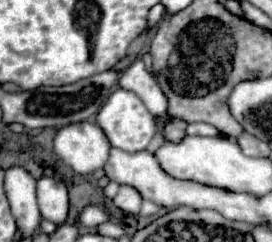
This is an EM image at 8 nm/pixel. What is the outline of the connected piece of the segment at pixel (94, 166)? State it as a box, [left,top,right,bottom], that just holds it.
[54,122,110,174]

